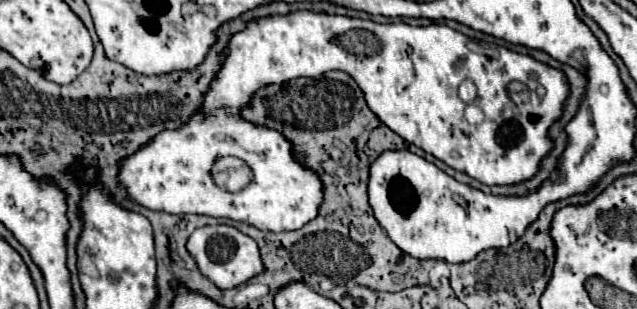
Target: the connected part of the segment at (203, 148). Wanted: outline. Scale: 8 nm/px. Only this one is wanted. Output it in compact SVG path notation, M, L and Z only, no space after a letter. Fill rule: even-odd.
M266 17L266 19L258 19L256 23L250 23L242 33L236 33L232 37L230 55L222 71L218 73L218 79L212 81L210 91L206 93L202 113L194 115L188 125L176 131L162 131L154 141L150 141L146 147L138 149L132 157L122 161L118 179L124 183L128 195L136 203L152 211L166 211L176 215L198 213L210 217L226 217L234 221L244 221L262 231L300 229L304 223L316 217L318 207L322 203L322 183L318 175L306 171L300 163L292 159L290 143L278 131L240 121L238 109L250 101L256 89L268 83L284 83L296 77L318 77L324 71L344 69L346 63L350 63L350 53L342 51L336 43L324 43L324 29L280 29L274 27L274 17ZM224 155L234 155L244 159L254 171L254 181L246 189L238 193L228 193L214 185L210 177L210 167L216 157L224 157Z

